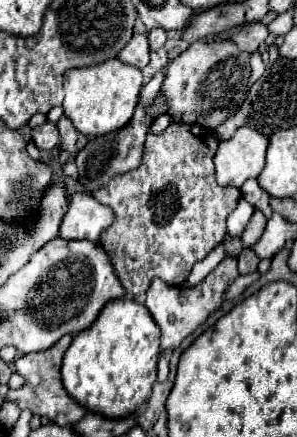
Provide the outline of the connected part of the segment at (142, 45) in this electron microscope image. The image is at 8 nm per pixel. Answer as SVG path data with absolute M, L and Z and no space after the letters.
M133 34L133 38L129 40L129 44L121 50L121 62L143 68L149 64L149 42L147 36L141 34Z

